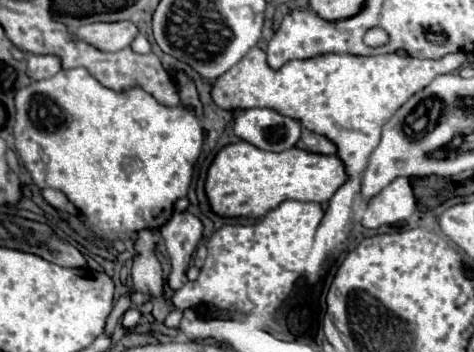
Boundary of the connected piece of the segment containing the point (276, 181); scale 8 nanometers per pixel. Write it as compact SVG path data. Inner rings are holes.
M247 141L223 147L209 167L205 193L217 215L223 217L261 217L285 199L327 203L347 181L345 163L339 155L321 155L291 147L283 153L257 149Z

